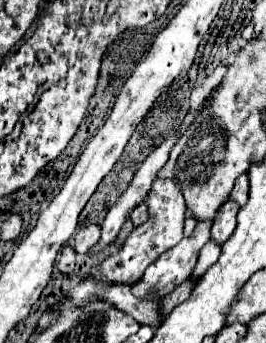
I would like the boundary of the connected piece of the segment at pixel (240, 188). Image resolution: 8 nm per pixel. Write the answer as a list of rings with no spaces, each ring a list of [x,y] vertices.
[[[241,174],[241,176],[237,178],[237,184],[235,184],[235,188],[231,190],[229,198],[235,200],[239,206],[245,204],[245,200],[249,198],[249,178],[247,178],[247,174]]]

